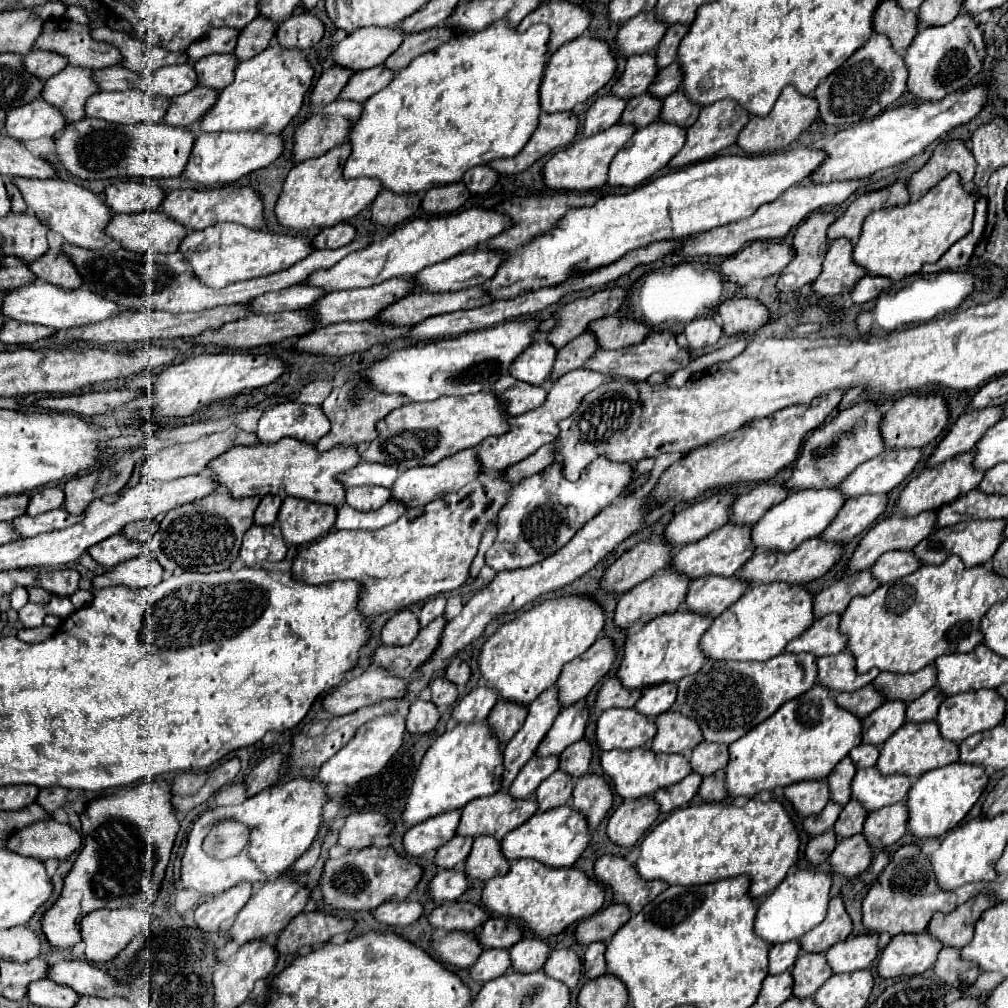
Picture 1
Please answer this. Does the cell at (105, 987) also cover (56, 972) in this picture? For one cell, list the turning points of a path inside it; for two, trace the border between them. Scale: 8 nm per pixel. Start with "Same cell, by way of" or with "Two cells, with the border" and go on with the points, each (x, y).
Same cell, by way of (79, 970)

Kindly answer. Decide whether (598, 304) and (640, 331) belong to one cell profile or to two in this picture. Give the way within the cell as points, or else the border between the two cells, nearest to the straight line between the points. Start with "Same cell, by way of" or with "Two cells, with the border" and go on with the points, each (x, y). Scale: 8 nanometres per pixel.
Two cells, with the border (589, 329), (590, 324), (594, 323), (594, 320), (599, 320), (602, 318), (607, 318), (610, 316), (620, 314)

